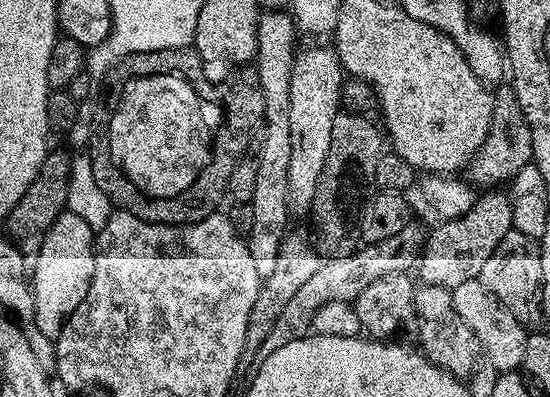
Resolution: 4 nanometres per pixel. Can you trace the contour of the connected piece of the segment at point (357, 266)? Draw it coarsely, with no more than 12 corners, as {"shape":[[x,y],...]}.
{"shape":[[424,231],[331,256],[297,290],[245,375],[300,340],[328,301],[353,302],[380,277],[409,270]]}

